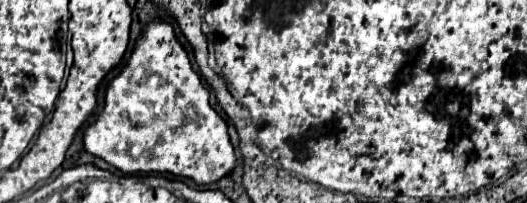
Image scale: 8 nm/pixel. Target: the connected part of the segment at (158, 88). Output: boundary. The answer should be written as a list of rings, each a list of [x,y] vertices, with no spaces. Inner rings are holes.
[[[155,20],[145,26],[125,70],[109,84],[109,88],[113,88],[113,96],[111,100],[105,100],[103,112],[109,114],[109,118],[95,118],[83,136],[85,150],[93,156],[107,160],[123,172],[159,170],[175,176],[189,176],[197,184],[215,182],[235,168],[235,152],[229,142],[227,124],[209,106],[209,92],[193,72],[187,52],[175,38],[171,24]],[[119,80],[125,84],[123,90],[117,88]],[[125,112],[127,118],[123,118]],[[119,150],[127,154],[123,156]]]

